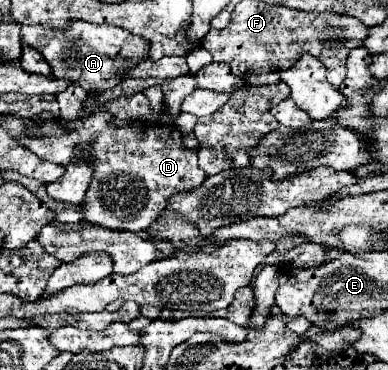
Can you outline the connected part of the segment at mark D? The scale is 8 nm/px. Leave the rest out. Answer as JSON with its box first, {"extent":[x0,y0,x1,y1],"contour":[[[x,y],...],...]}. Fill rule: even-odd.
{"extent":[16,111,206,233],"contour":[[[98,111],[74,121],[42,121],[34,123],[34,131],[28,127],[16,135],[38,157],[58,163],[62,167],[88,163],[94,167],[94,181],[88,187],[82,203],[82,215],[90,223],[102,227],[144,233],[166,207],[172,193],[190,191],[202,185],[206,173],[198,167],[196,151],[184,147],[182,133],[176,125],[130,121],[118,125],[106,111]]]}

